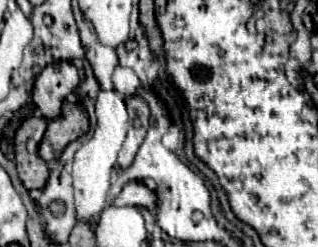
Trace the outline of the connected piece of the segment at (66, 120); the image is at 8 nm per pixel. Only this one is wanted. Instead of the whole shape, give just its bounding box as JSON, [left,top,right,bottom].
[39,102,89,162]

